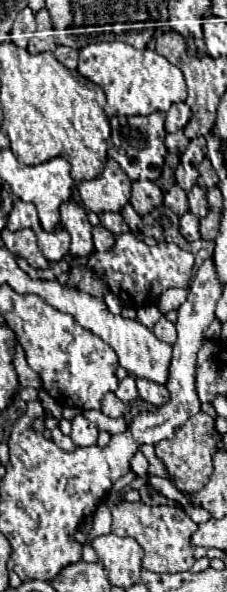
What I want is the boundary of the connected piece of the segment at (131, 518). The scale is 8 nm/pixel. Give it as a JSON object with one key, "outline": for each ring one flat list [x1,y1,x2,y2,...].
{"outline":[[122,501,120,505,112,507,112,533,114,535,128,535,134,537,142,549,144,559,142,567,154,573,178,573,178,571,190,571,196,559,206,557,204,547,194,547,190,543,190,537,196,533,196,523,182,510,174,507,165,507,166,511,152,511,151,507,138,501,128,503]]}

